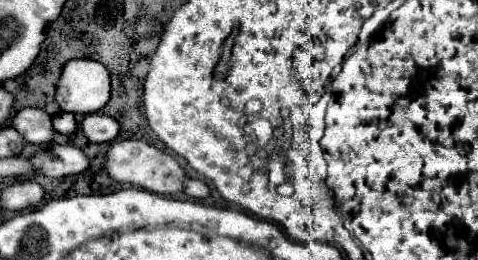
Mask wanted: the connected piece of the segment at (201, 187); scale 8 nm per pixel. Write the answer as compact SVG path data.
M186 179L184 181L184 193L194 197L194 199L206 199L210 195L210 189L204 181L198 181L198 179Z

